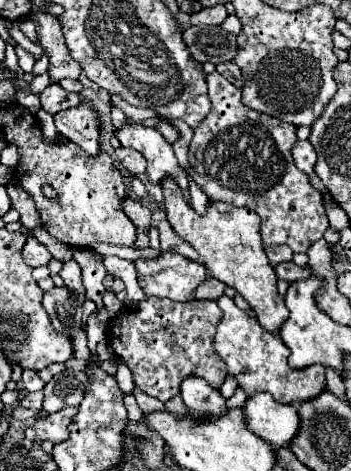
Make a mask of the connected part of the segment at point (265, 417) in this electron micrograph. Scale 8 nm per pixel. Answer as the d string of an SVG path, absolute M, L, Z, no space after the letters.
M257 393L243 407L247 427L271 443L273 447L289 447L299 429L299 413L295 405L281 405L269 393Z

